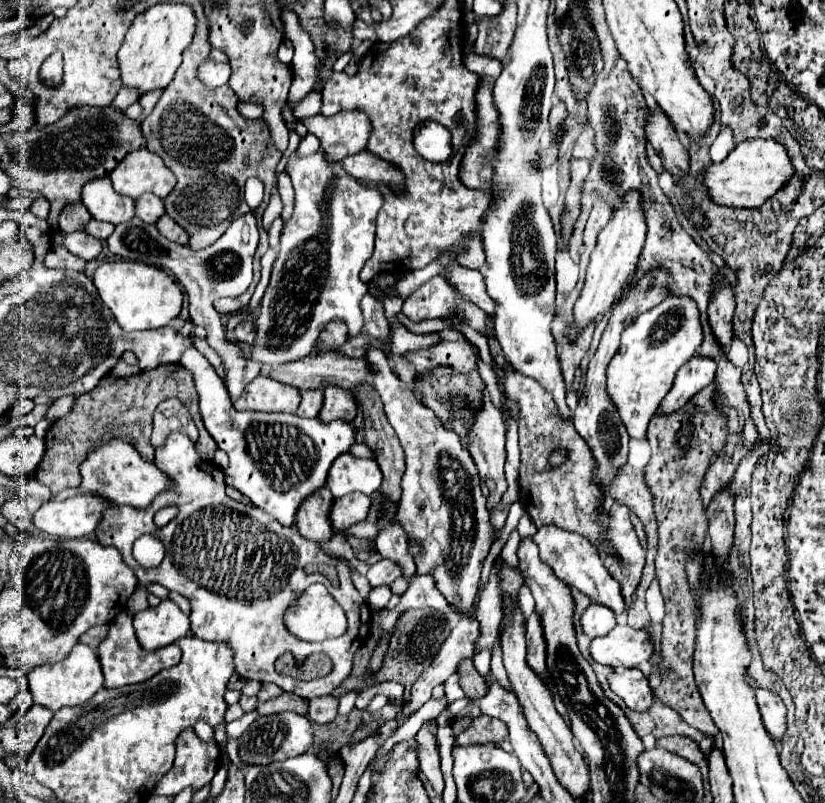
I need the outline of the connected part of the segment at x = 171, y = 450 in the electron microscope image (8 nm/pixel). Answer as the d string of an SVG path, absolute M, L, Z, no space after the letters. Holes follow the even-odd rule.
M171 433L163 445L163 451L161 447L155 451L155 465L165 471L177 487L159 495L147 509L127 505L109 507L95 531L97 541L101 545L113 545L121 551L123 561L137 575L139 587L159 583L169 591L185 595L191 601L191 633L207 641L227 643L233 651L235 673L243 679L275 683L287 693L295 693L303 699L331 695L333 689L337 689L351 673L355 643L361 647L361 641L365 641L371 629L371 613L351 581L351 569L345 563L335 561L341 589L335 589L325 577L319 577L319 583L331 591L333 599L347 613L349 627L347 635L341 637L341 647L321 647L319 643L295 639L295 635L283 625L283 617L299 595L315 583L303 569L313 561L323 561L323 557L331 561L331 557L327 557L319 545L303 539L295 527L281 527L281 523L271 519L265 511L227 497L223 471L213 463L203 461L185 435ZM163 507L177 507L179 513L165 527L157 527L153 523L153 515ZM147 533L157 537L167 549L163 563L153 569L143 569L131 557L133 541ZM285 651L291 651L297 661L303 661L311 653L325 653L333 661L333 669L329 675L313 681L299 681L279 675L275 671L275 661Z

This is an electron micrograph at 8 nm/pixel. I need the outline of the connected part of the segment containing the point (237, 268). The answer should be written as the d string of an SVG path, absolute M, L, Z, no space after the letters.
M251 211L251 213L245 213L243 217L237 217L217 243L201 251L195 251L189 245L171 243L167 237L159 235L159 229L155 225L145 225L137 217L127 223L119 223L115 227L111 235L111 247L109 247L111 253L121 255L123 259L143 261L143 263L157 265L157 267L161 263L161 269L171 273L179 281L179 285L183 285L183 289L189 295L189 311L191 311L193 323L205 327L209 347L213 347L223 361L225 385L231 395L231 401L239 399L247 383L251 383L251 379L259 375L261 363L255 363L237 341L229 341L219 321L219 313L213 307L213 301L215 301L215 295L231 295L231 291L241 291L251 285L251 279L253 279L251 261L257 249L257 241L259 241L259 229L257 229L255 213Z

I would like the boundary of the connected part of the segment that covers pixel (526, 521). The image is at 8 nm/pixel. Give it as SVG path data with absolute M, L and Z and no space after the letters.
M525 513L517 526L518 533L521 538L525 537L533 537L533 535L536 533L537 528L535 524L533 523L532 519Z

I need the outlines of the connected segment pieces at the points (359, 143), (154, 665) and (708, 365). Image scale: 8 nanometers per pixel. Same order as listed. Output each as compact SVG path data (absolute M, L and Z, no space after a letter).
M343 111L330 117L316 115L301 119L311 134L321 141L329 159L343 159L365 151L371 123L361 111Z
M123 609L109 623L109 635L99 645L99 659L101 659L101 667L103 667L103 675L105 675L105 687L125 687L125 685L133 685L133 683L143 683L143 681L151 679L153 675L157 675L159 671L177 665L181 659L181 651L179 651L177 643L173 643L171 647L163 647L159 651L147 651L147 649L139 647L139 641L133 631L133 615L127 609Z
M695 355L691 357L679 371L675 377L675 383L671 387L671 391L665 395L665 399L659 405L659 413L673 413L679 407L683 407L691 395L695 395L697 391L701 391L703 387L707 387L709 383L713 383L715 379L715 369L717 363L711 357L705 355Z

